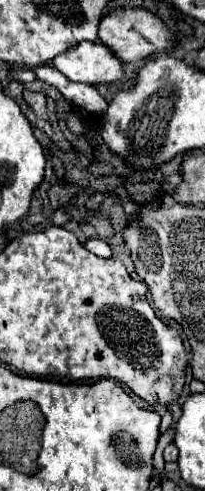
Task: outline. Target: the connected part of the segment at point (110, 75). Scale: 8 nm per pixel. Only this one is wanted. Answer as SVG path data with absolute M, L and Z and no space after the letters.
M84 41L76 49L58 55L52 59L52 65L66 79L88 85L112 83L124 75L122 61L116 59L116 55L102 43L90 41Z

